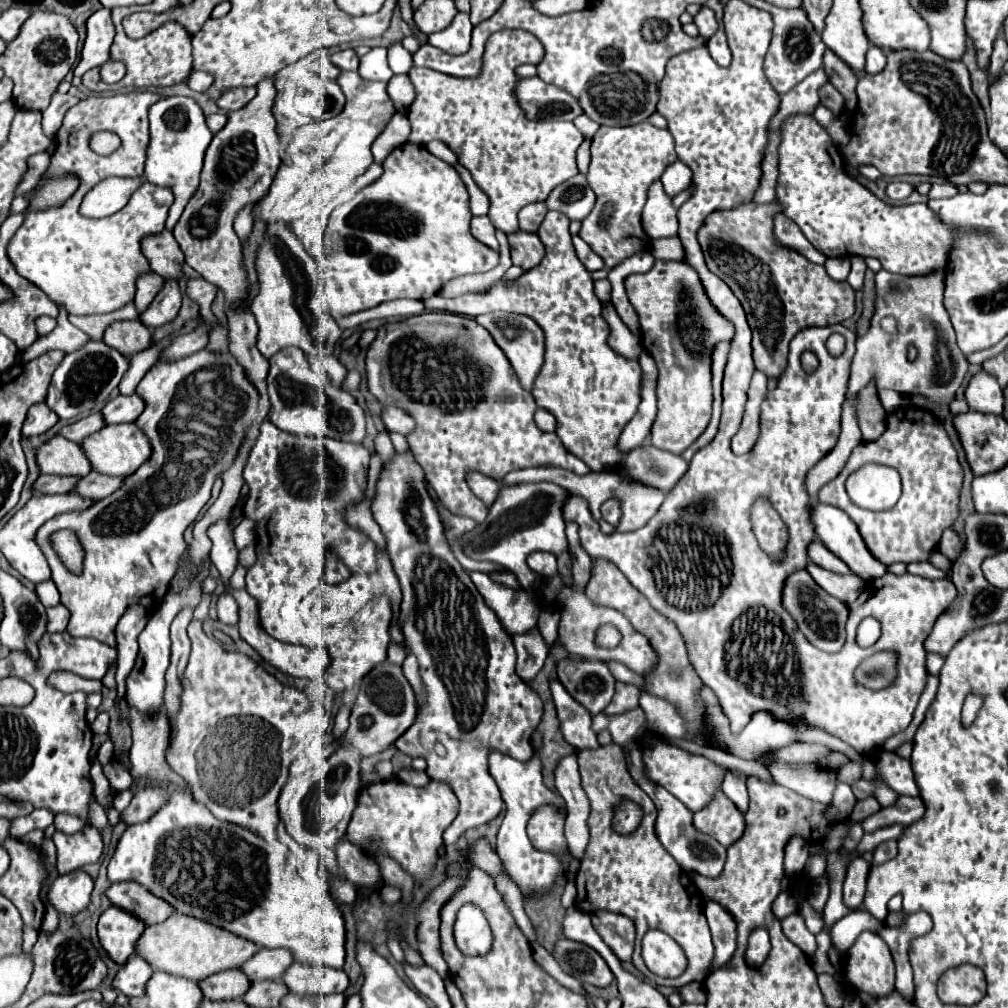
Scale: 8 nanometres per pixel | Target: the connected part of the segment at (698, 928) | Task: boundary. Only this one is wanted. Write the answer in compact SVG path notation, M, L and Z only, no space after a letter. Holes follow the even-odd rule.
M618 744L600 746L596 750L578 752L578 764L582 786L590 798L592 812L588 818L590 828L590 844L586 848L586 856L580 864L580 872L576 876L576 902L574 906L586 914L596 910L620 912L628 916L635 924L636 940L632 954L632 963L648 980L660 986L682 988L690 982L704 982L710 974L710 964L714 962L714 946L710 938L710 928L702 910L702 896L688 874L676 864L676 860L660 846L656 838L654 820L656 808L652 800L644 794L644 790L632 780L628 774L624 752ZM622 800L636 802L644 808L644 824L640 824L630 836L620 836L612 828L612 818L616 806ZM648 930L668 932L680 946L684 948L690 964L686 972L678 978L660 978L654 976L642 962L640 956L640 940Z

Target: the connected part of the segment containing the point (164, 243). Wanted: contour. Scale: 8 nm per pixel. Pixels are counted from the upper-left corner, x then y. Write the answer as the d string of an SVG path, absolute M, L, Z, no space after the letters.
M164 230L162 234L148 236L142 240L142 252L150 260L152 270L162 276L164 280L180 280L182 274L182 264L184 264L184 254L174 240L172 232Z

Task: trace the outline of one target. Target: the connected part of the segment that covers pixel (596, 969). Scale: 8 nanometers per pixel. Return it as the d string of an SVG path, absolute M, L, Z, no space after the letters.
M568 938L560 940L556 944L554 958L568 974L576 976L580 982L586 982L586 984L592 984L598 988L606 988L614 980L612 970L600 958L600 954L580 942L574 942Z

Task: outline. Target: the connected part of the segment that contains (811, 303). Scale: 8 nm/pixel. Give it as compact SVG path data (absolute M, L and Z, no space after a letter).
M778 200L770 204L744 204L734 210L714 212L700 228L700 246L710 272L728 282L744 304L752 328L754 364L768 378L778 378L788 360L790 340L804 328L840 324L854 314L854 290L848 282L832 280L824 266L812 264L802 254L780 246L772 234L772 218L782 212Z

